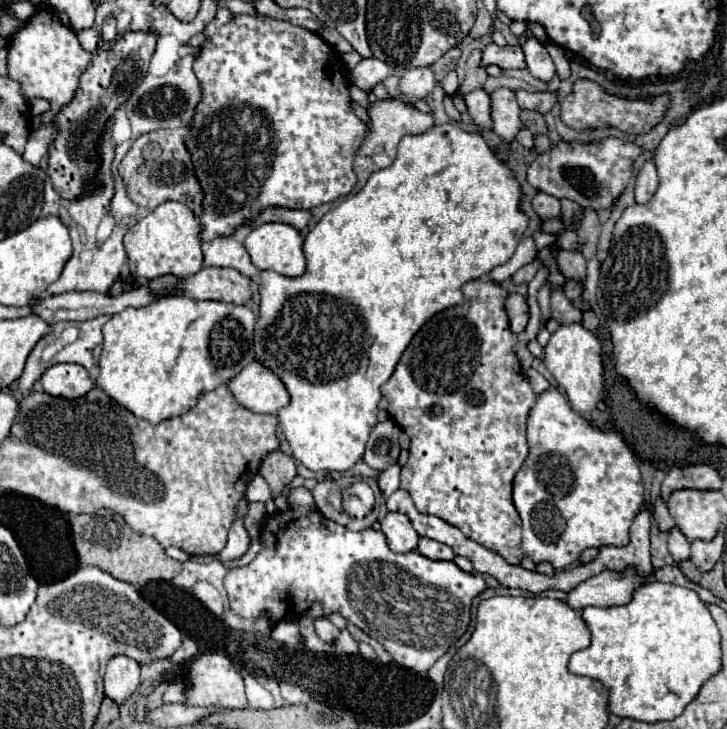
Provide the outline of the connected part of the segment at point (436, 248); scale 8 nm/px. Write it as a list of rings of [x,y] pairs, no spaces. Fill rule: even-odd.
[[[444,123],[434,125],[430,131],[424,131],[422,135],[406,135],[402,137],[398,145],[398,157],[394,163],[386,169],[380,169],[372,173],[368,183],[362,191],[356,195],[346,197],[336,209],[330,209],[306,235],[304,239],[304,255],[308,261],[306,273],[302,277],[282,277],[274,271],[262,271],[260,279],[260,319],[254,327],[254,351],[256,359],[272,369],[286,385],[290,393],[290,405],[278,411],[278,421],[282,425],[284,437],[292,447],[294,457],[312,471],[336,471],[346,473],[352,469],[364,455],[366,441],[370,431],[374,429],[376,413],[378,413],[378,401],[380,401],[380,385],[390,379],[394,373],[394,367],[410,343],[410,339],[416,335],[416,331],[438,311],[444,311],[454,305],[462,305],[462,285],[470,279],[480,279],[482,275],[488,275],[494,267],[504,265],[516,251],[518,243],[522,241],[524,231],[528,229],[528,215],[520,209],[524,199],[524,191],[516,179],[514,169],[502,161],[486,143],[486,139],[480,133],[468,133],[460,129],[458,123]]]

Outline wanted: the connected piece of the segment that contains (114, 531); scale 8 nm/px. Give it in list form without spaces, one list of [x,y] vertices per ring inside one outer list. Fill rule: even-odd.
[[[102,509],[96,515],[76,515],[70,521],[74,547],[82,565],[96,565],[112,577],[128,583],[146,585],[148,581],[170,581],[182,571],[182,563],[166,557],[160,543],[152,537],[138,535],[132,531],[124,519],[112,511]]]

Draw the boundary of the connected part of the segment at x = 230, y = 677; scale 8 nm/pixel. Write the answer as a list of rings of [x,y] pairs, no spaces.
[[[198,655],[190,663],[186,705],[220,705],[226,709],[244,709],[248,705],[242,677],[230,667],[226,655]]]

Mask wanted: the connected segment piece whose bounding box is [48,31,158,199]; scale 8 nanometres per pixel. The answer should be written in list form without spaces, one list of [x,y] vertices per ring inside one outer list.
[[[128,31],[110,51],[100,51],[80,77],[80,85],[72,103],[56,115],[58,133],[48,151],[48,173],[54,189],[64,199],[76,199],[84,191],[92,189],[92,177],[98,171],[98,165],[94,163],[94,143],[98,141],[110,113],[122,107],[134,87],[146,77],[150,57],[156,49],[156,39],[158,37],[152,31]]]

